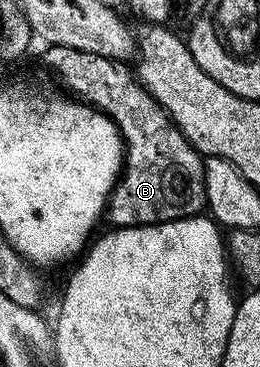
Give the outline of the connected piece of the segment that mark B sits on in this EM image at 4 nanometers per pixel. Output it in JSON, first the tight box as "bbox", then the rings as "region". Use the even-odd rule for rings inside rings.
{"bbox":[43,45,206,228],"region":[[[48,45],[43,48],[44,51],[44,63],[50,70],[56,74],[55,82],[59,84],[61,88],[69,96],[75,97],[79,102],[87,103],[90,107],[95,107],[97,111],[108,115],[109,118],[116,123],[116,127],[120,130],[120,137],[124,141],[124,166],[122,168],[122,174],[119,179],[116,180],[116,186],[113,187],[111,195],[108,196],[108,206],[106,208],[106,219],[109,219],[113,228],[117,227],[134,227],[141,223],[165,223],[166,221],[174,221],[175,219],[188,219],[191,215],[201,214],[205,210],[206,204],[204,202],[204,159],[200,152],[196,151],[186,141],[186,137],[179,129],[174,125],[171,117],[168,116],[168,112],[164,110],[164,107],[158,105],[158,101],[152,94],[140,83],[136,78],[133,68],[129,66],[127,62],[119,59],[107,59],[102,57],[98,53],[86,53],[82,49],[70,49],[66,45],[58,45],[57,47]]]}

